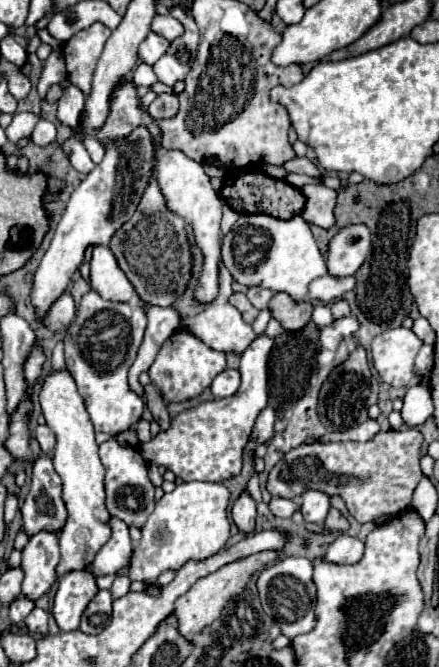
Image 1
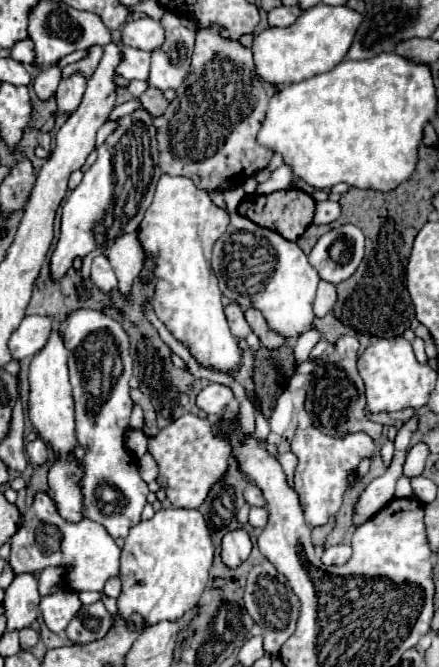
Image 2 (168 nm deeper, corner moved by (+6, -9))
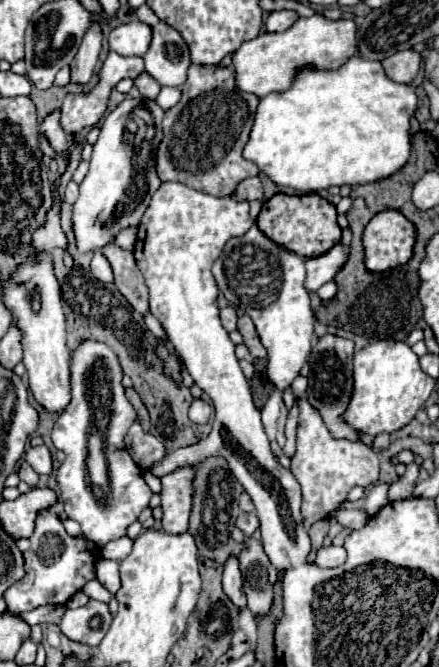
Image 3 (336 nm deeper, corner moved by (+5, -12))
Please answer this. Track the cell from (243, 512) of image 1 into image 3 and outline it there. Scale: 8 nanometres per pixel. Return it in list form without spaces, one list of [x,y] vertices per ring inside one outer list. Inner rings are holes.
[[[228,556],[224,564],[222,586],[224,586],[224,592],[230,596],[230,600],[234,600],[234,604],[238,604],[240,608],[246,608],[246,596],[242,590],[242,574],[240,574],[238,556]]]

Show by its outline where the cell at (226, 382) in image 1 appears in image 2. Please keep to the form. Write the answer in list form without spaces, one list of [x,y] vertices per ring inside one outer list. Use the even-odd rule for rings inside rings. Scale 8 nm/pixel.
[[[211,383],[207,385],[199,395],[195,405],[199,409],[203,409],[209,417],[219,417],[221,411],[229,405],[229,401],[233,399],[233,393],[229,387],[221,385],[221,383]]]

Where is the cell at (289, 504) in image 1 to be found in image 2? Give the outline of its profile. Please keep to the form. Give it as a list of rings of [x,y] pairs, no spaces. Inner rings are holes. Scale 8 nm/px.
[[[251,507],[251,511],[249,511],[249,523],[253,527],[261,527],[263,529],[267,525],[267,519],[269,519],[269,515],[267,515],[267,511],[263,507]]]

